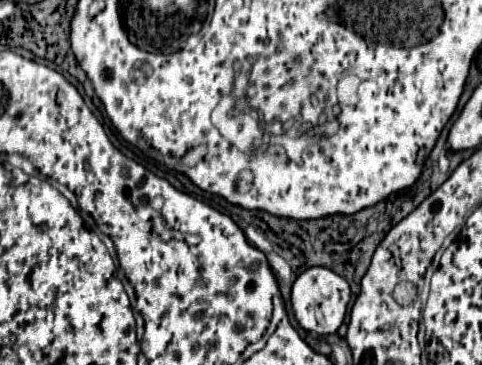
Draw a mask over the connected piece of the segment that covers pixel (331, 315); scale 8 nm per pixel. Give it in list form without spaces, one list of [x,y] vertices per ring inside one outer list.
[[[311,267],[303,271],[293,283],[291,305],[295,311],[295,319],[309,333],[317,333],[317,335],[335,333],[345,319],[347,303],[349,303],[349,283],[327,267]]]

